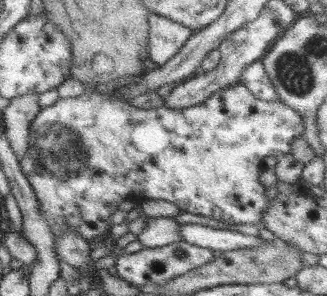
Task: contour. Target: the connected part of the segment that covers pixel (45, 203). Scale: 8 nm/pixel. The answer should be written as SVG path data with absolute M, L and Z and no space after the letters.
M240 83L228 87L228 89L219 89L212 97L208 97L200 105L180 109L168 109L166 106L160 106L154 109L140 109L129 104L132 96L122 96L118 91L107 93L90 93L78 97L60 98L58 102L50 107L42 107L38 115L33 118L30 124L30 135L32 142L30 144L29 153L25 155L21 161L22 173L28 178L30 185L36 192L42 215L50 224L50 231L55 241L62 237L66 231L76 231L80 237L84 238L90 245L106 238L112 227L110 216L117 210L117 207L125 199L129 199L140 205L147 199L164 199L174 203L180 211L186 213L194 213L194 215L203 215L222 221L225 224L244 224L251 223L259 225L261 221L261 211L266 209L270 203L270 198L264 195L266 188L260 182L260 172L266 166L264 159L266 157L282 157L284 155L284 181L294 183L300 179L300 171L302 167L296 167L296 160L292 155L292 142L299 136L303 135L304 124L303 119L292 109L281 101L266 102L257 99Z

